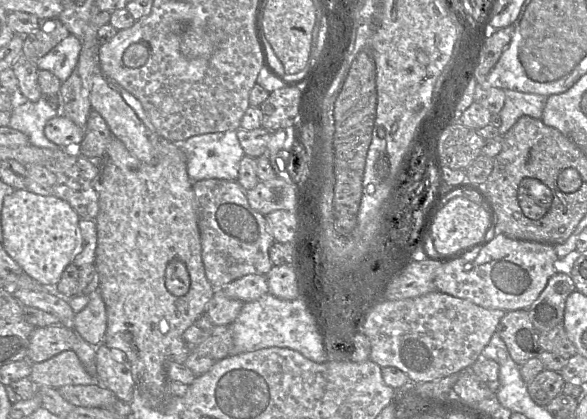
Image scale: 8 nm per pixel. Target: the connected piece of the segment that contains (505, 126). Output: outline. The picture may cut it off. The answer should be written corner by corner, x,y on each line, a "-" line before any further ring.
506,89
504,92
505,103
499,113
502,120
501,126
498,128
500,136
505,135
516,121
524,115
536,119
542,118
547,97
510,89

